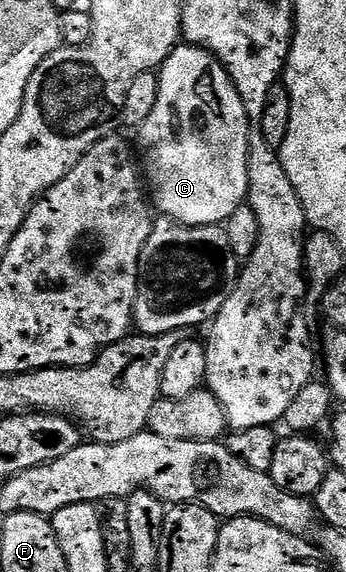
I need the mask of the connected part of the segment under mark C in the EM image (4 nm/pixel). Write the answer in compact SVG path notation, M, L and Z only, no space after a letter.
M186 43L176 45L175 50L169 54L167 60L163 62L158 70L158 75L157 107L153 107L153 115L149 115L149 119L145 119L145 123L140 125L137 130L139 145L143 148L141 165L145 170L150 192L153 194L154 208L158 212L159 209L163 212L160 214L166 215L168 218L184 225L223 225L229 219L229 215L233 215L233 211L237 211L237 207L244 205L247 200L247 161L251 153L249 151L251 149L251 133L253 137L253 126L245 115L245 105L241 103L241 95L237 95L237 87L233 87L233 83L229 79L223 64L208 49L199 49L195 45Z

